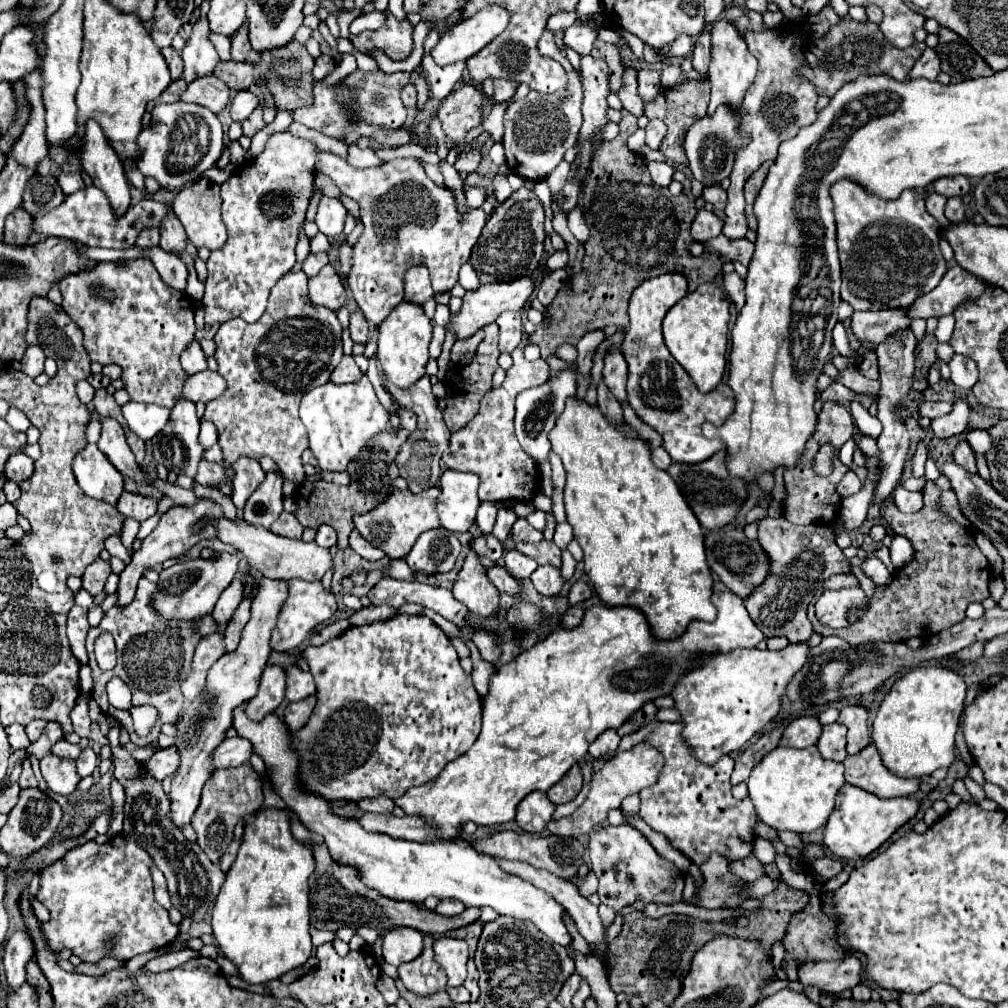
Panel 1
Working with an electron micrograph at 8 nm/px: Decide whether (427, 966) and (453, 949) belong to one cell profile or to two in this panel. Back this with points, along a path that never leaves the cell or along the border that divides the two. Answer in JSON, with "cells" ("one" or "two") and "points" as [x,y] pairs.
{"cells":"two","points":[[436,936],[433,945],[435,959],[436,962],[440,963],[440,966],[442,966],[442,968],[445,970],[445,973],[447,974],[447,987]]}

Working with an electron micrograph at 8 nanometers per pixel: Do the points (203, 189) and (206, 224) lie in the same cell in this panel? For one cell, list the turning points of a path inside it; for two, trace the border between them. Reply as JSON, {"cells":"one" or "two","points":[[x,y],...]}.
{"cells":"one","points":[[196,206]]}

